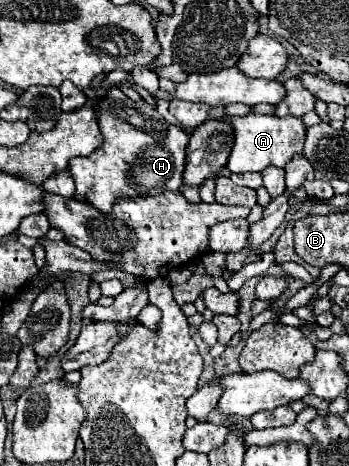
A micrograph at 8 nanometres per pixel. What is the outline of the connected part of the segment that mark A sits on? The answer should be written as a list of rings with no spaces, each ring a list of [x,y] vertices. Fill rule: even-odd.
[[[246,113],[242,117],[224,117],[224,121],[230,123],[234,129],[234,145],[226,163],[230,173],[248,173],[248,171],[260,173],[268,165],[284,167],[294,153],[302,153],[307,127],[301,118],[292,115],[276,117],[276,115]]]

